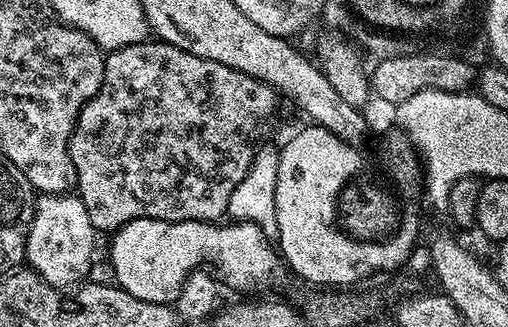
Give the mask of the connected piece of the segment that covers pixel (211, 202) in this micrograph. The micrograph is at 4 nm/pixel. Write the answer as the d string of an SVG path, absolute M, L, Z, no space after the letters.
M147 38L141 44L125 44L105 53L104 82L96 95L80 110L74 121L74 133L70 135L70 157L72 166L76 166L76 194L84 202L84 210L99 233L113 233L123 228L136 218L156 218L168 222L188 222L189 220L209 220L218 222L227 215L228 198L232 198L232 190L240 184L254 165L256 147L254 143L262 136L266 123L274 116L278 108L280 93L272 86L244 74L240 70L232 70L220 62L212 62L208 58L200 58L196 54L188 54L188 50L180 50L157 38Z

